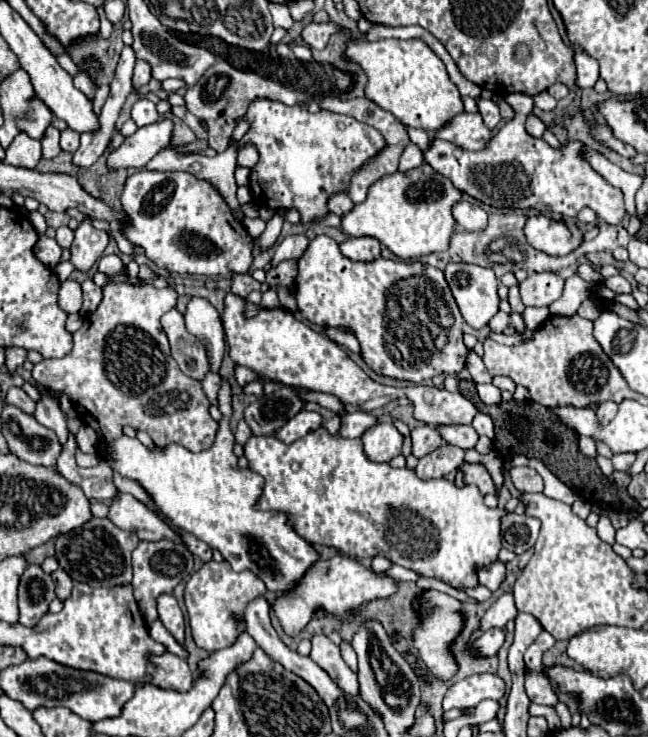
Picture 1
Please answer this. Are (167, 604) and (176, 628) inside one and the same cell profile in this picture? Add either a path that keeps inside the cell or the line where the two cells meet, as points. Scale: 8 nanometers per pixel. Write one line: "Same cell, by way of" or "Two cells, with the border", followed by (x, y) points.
Same cell, by way of (166, 619)

